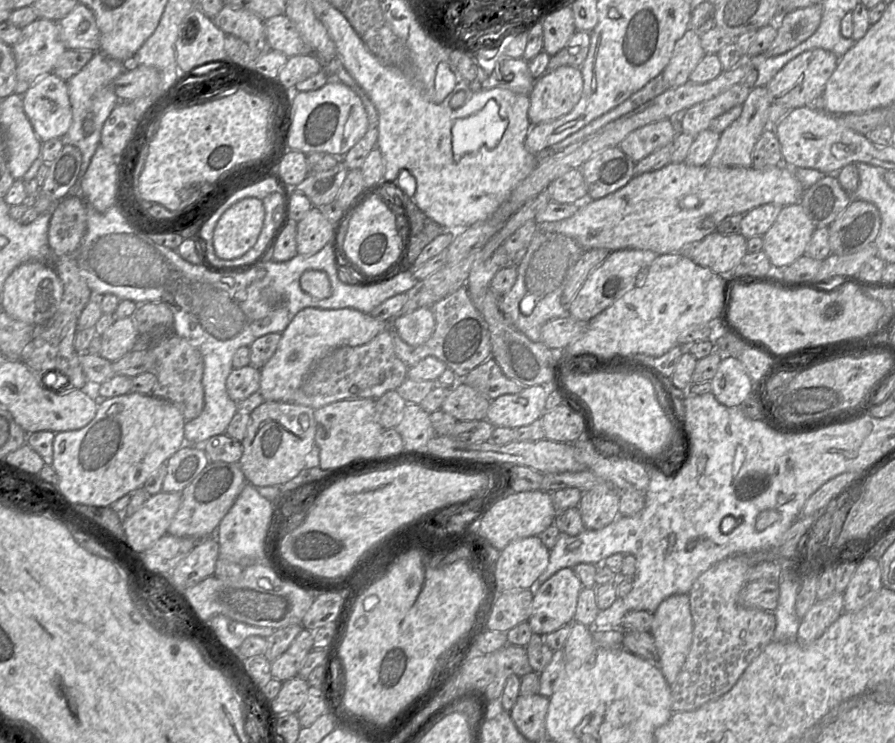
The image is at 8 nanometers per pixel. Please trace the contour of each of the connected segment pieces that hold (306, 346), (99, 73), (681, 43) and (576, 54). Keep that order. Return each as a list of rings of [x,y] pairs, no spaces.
[[[353,308],[300,310],[287,328],[271,359],[260,369],[259,392],[265,401],[293,402],[295,392],[303,385],[314,364],[331,351],[344,346],[360,346],[389,329],[390,321],[378,320]]]
[[[96,51],[93,58],[76,75],[66,81],[72,107],[72,123],[68,132],[61,137],[65,144],[76,146],[82,154],[82,165],[73,191],[69,195],[81,196],[81,181],[87,172],[91,159],[100,144],[104,122],[120,102],[113,90],[113,80],[126,72],[124,63],[110,58],[101,51]]]
[[[688,28],[676,41],[671,58],[662,71],[667,86],[673,88],[688,82],[690,74],[705,54],[701,46],[700,34]]]
[[[576,31],[567,44],[550,57],[546,73],[550,73],[560,66],[580,68],[587,57],[589,46],[590,32]]]

